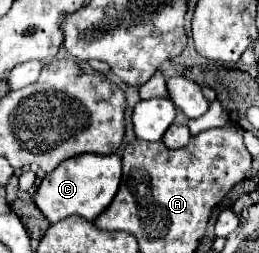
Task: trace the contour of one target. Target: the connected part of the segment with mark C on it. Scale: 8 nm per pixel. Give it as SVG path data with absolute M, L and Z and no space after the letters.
M94 153L78 155L74 159L66 159L66 163L60 163L54 169L54 173L48 173L42 179L34 195L34 203L50 223L58 223L70 215L80 215L88 221L94 221L114 199L120 185L120 175L122 175L120 157L114 153L112 155L94 155Z

